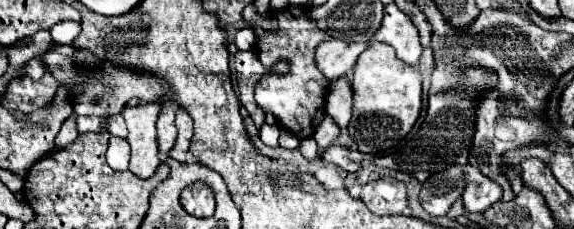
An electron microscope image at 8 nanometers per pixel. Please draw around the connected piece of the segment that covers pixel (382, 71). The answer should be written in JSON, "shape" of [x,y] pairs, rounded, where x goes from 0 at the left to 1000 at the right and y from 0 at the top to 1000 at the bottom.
{"shape":[[[648,188],[620,266],[613,328],[617,467],[606,581],[631,668],[669,677],[690,642],[725,537],[735,476],[735,336],[725,293],[700,284],[679,197]]]}

